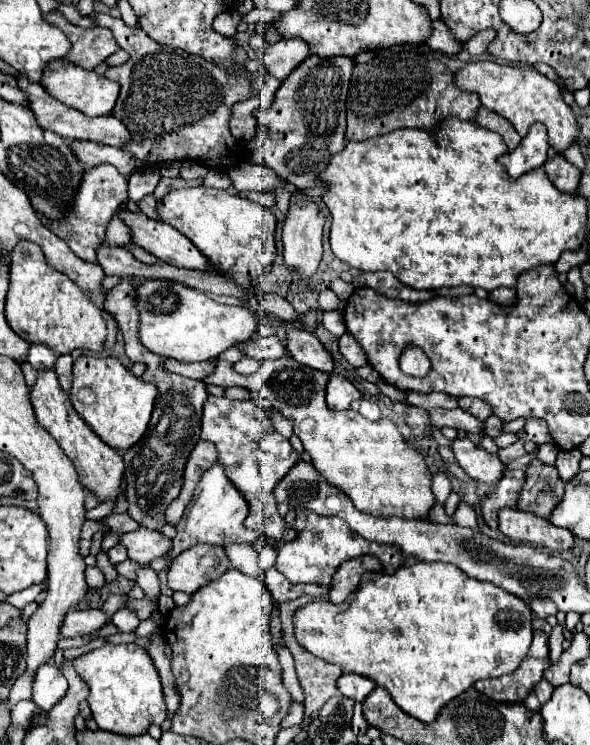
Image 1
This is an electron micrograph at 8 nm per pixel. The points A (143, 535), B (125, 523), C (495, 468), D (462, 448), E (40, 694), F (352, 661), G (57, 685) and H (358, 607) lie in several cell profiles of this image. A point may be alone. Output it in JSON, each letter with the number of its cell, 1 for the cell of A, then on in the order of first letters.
{"A":1,"B":2,"C":3,"D":3,"E":4,"F":5,"G":4,"H":5}

